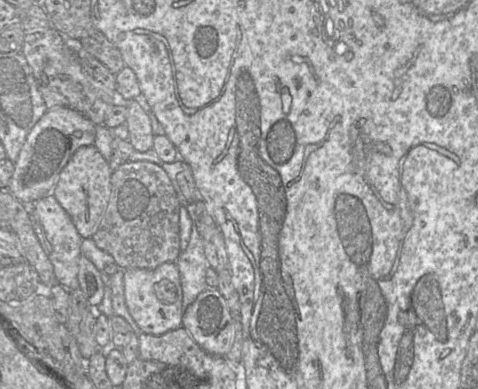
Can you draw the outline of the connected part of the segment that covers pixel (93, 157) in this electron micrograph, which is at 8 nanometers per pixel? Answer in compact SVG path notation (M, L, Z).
M94 145L83 146L62 169L51 192L84 239L92 238L104 217L111 195L112 172L109 162Z

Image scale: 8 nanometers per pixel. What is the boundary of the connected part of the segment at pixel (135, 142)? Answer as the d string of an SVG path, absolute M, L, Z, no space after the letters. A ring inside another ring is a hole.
M135 99L130 100L125 124L129 131L128 141L136 151L146 152L153 148L155 134L150 118Z

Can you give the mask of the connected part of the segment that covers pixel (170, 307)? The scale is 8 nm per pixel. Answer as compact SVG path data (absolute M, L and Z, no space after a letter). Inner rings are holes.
M175 262L164 263L154 269L125 269L124 294L127 309L142 332L161 335L182 327L183 293Z

